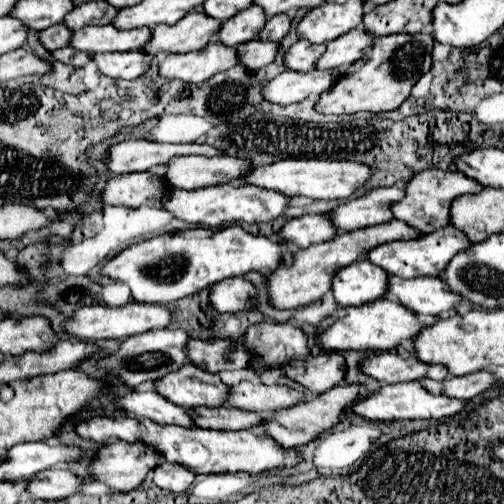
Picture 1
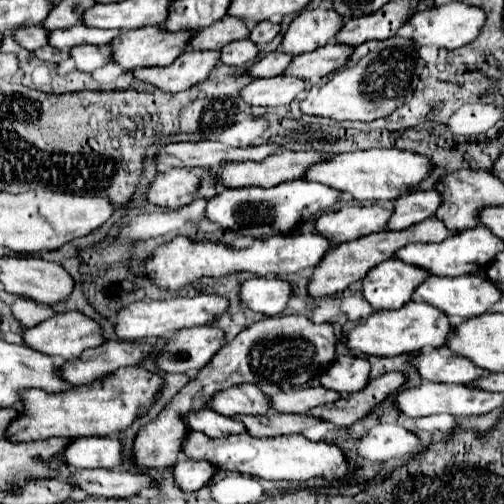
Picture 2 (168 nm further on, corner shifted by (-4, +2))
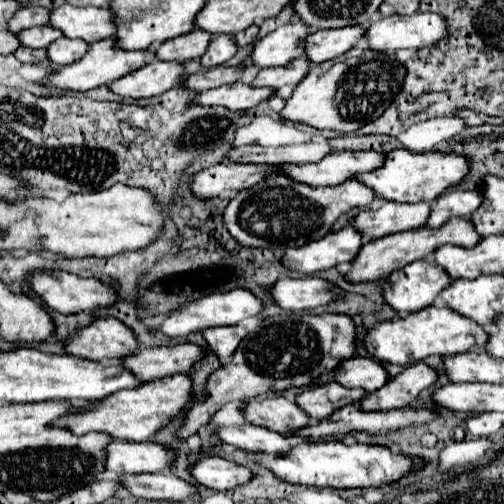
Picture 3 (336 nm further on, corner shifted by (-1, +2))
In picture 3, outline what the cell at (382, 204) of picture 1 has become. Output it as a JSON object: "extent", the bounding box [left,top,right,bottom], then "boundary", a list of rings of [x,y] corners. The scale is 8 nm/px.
{"extent":[425,190,483,228],"boundary":[[[459,190],[445,192],[439,198],[435,198],[425,226],[437,228],[451,216],[467,218],[481,204],[481,200],[483,200],[481,192],[459,192]]]}

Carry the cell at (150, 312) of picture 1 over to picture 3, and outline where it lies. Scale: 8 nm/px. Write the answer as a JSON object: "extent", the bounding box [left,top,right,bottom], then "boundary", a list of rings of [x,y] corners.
{"extent":[155,290,261,336],"boundary":[[[229,290],[229,292],[221,292],[221,294],[207,294],[199,300],[191,300],[183,306],[179,306],[177,310],[173,310],[171,314],[167,314],[161,322],[161,326],[155,326],[155,332],[161,332],[165,336],[187,336],[191,332],[201,332],[205,328],[215,328],[215,326],[231,326],[241,322],[243,318],[255,316],[261,310],[261,300],[255,298],[251,292],[247,290]]]}

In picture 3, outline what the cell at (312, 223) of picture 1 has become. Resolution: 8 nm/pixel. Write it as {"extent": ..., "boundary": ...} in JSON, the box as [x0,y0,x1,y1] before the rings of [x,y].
{"extent":[351,202,427,240],"boundary":[[[383,202],[383,206],[377,210],[361,210],[351,220],[351,226],[363,236],[363,240],[375,240],[387,234],[421,228],[427,220],[427,214],[427,202],[407,206],[399,206],[397,202]]]}

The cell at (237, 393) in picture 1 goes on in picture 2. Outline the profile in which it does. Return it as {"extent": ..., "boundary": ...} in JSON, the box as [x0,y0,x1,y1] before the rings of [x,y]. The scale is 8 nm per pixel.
{"extent":[270,386,340,414],"boundary":[[[324,386],[304,388],[304,390],[296,388],[270,396],[272,408],[282,414],[308,414],[312,408],[322,406],[326,402],[336,402],[338,398],[340,394],[336,394],[334,390],[326,390]]]}

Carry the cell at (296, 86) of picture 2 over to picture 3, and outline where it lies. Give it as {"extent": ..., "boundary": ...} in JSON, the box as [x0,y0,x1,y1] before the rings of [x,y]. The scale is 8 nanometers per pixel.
{"extent":[197,82,275,110],"boundary":[[[235,82],[227,86],[219,86],[213,90],[203,90],[197,94],[197,102],[205,106],[225,106],[231,110],[249,110],[265,100],[275,96],[275,90],[271,88],[255,88],[251,84]]]}

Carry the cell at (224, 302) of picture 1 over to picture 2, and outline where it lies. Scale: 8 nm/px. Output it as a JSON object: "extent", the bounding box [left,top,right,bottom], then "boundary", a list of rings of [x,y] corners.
{"extent":[240,276,294,316],"boundary":[[[256,276],[252,280],[246,280],[240,288],[242,302],[250,310],[266,316],[278,316],[280,312],[284,312],[292,296],[294,296],[292,284],[282,278]]]}

